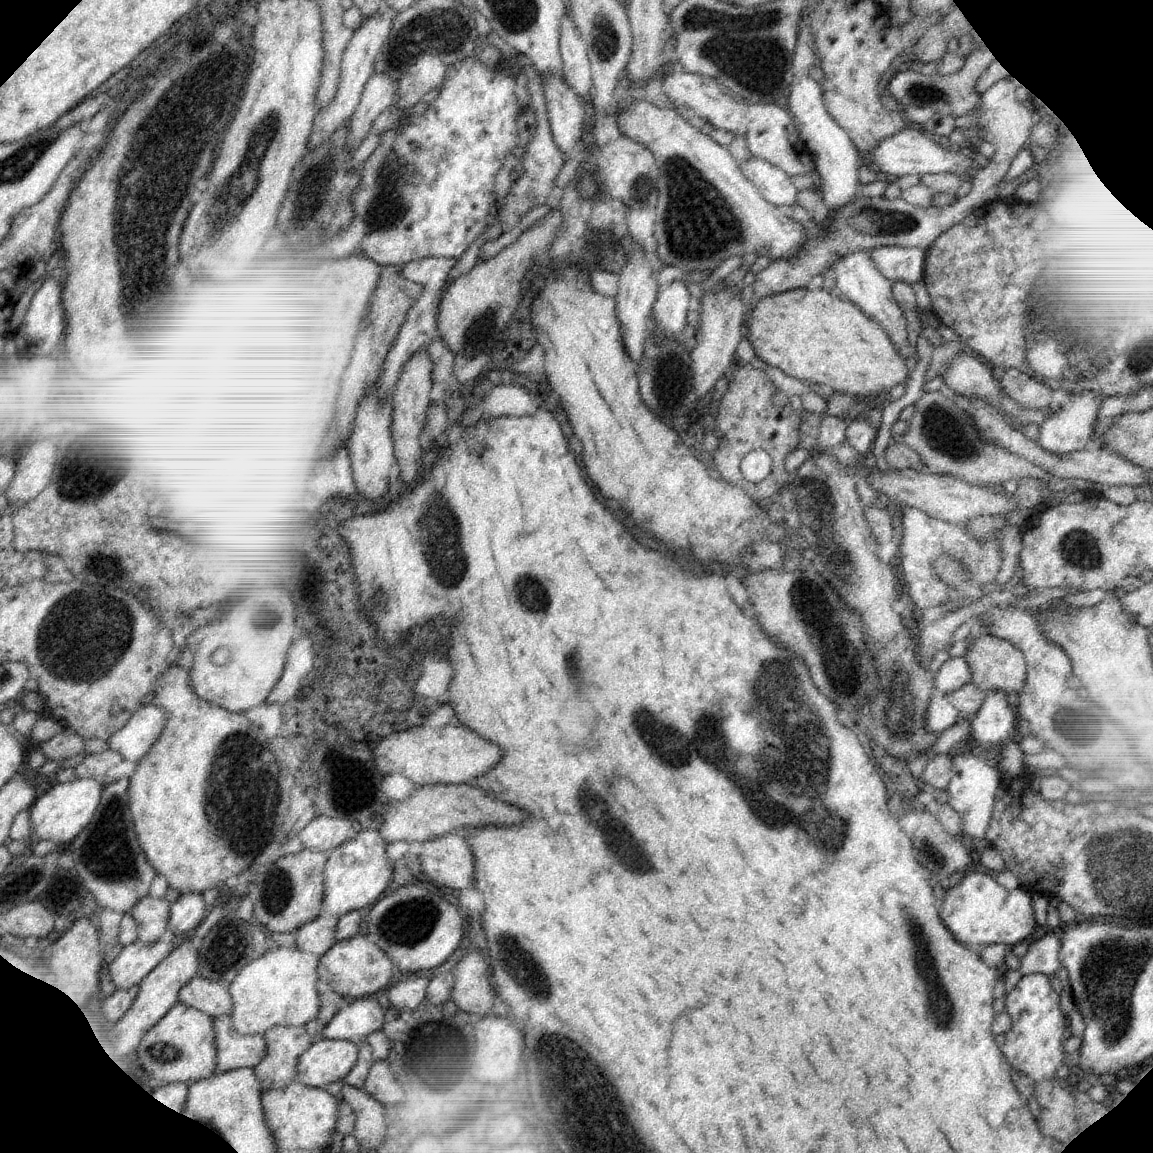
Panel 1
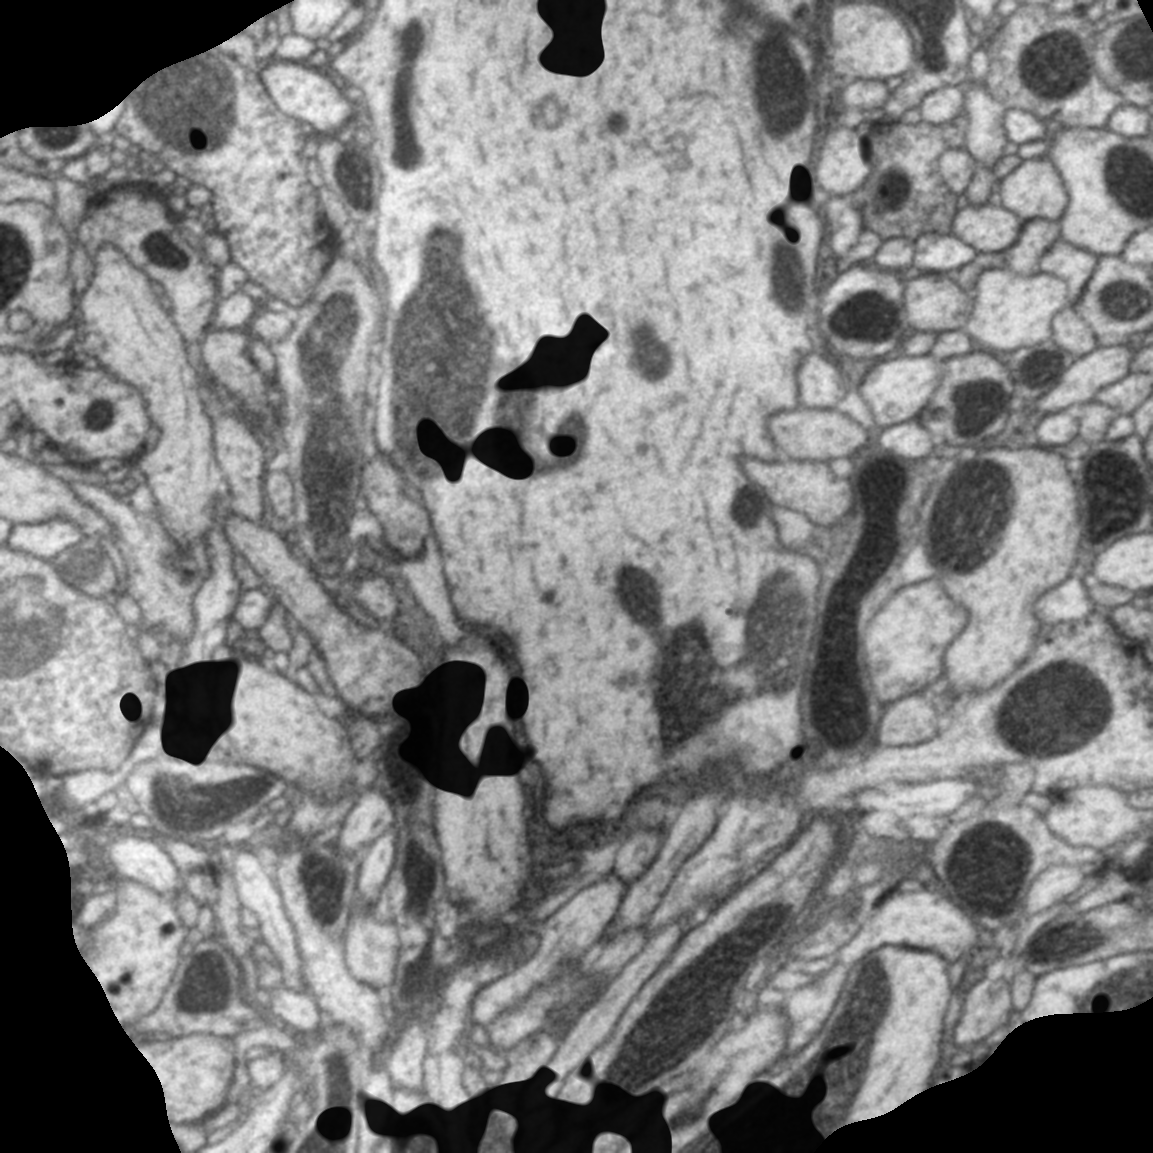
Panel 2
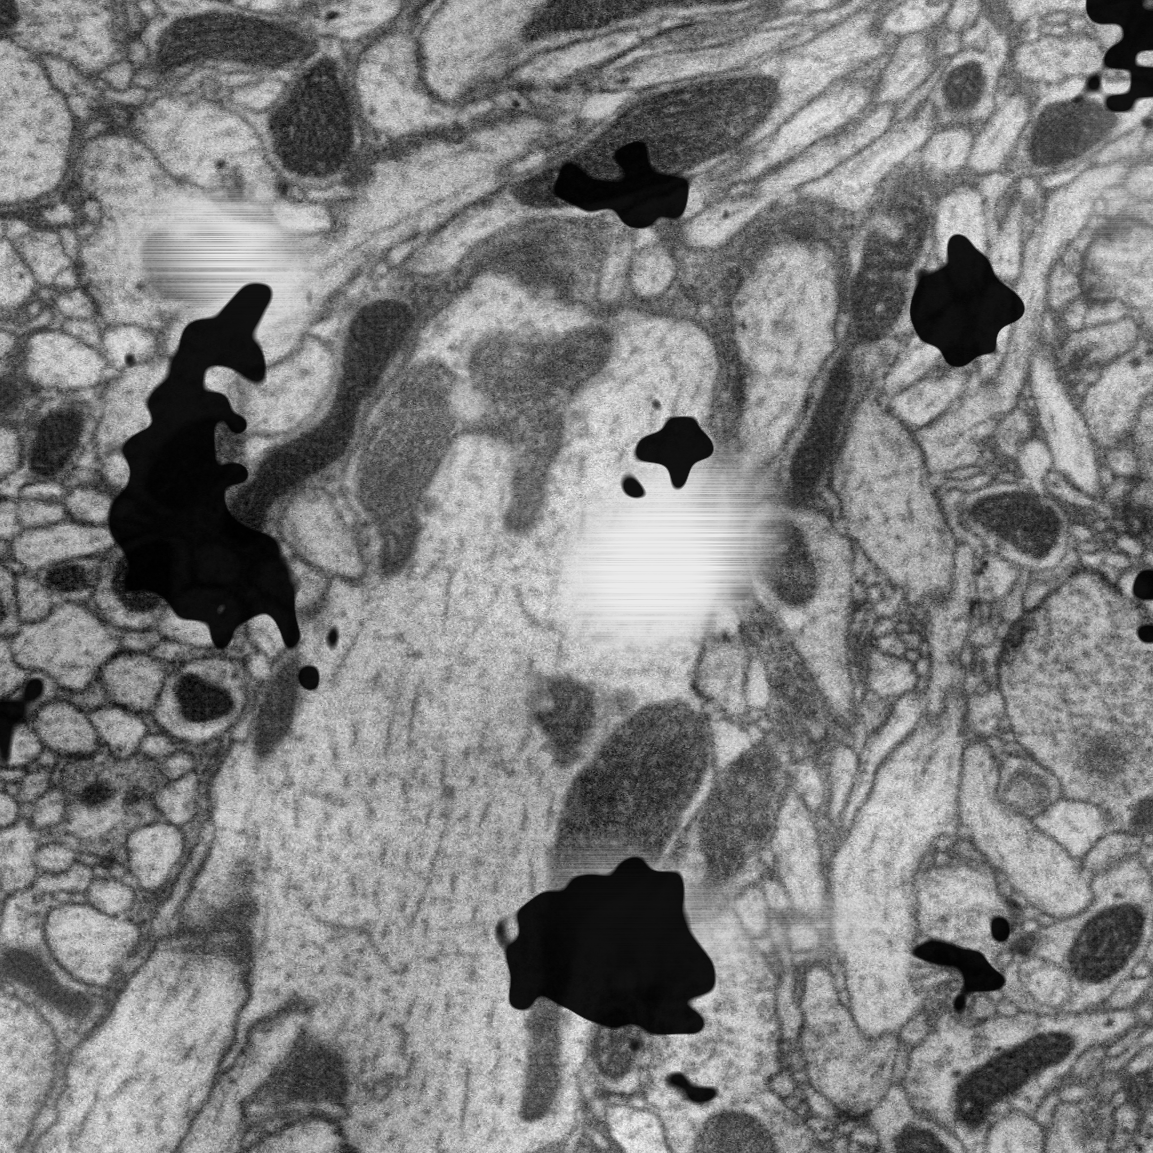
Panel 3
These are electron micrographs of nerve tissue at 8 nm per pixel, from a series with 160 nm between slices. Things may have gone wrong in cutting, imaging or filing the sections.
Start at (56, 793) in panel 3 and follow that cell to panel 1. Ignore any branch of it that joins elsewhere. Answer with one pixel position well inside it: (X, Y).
(379, 1084)

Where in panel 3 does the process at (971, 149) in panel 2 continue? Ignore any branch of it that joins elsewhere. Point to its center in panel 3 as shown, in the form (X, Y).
(13, 848)

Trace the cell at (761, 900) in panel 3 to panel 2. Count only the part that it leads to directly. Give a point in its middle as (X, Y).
(271, 325)

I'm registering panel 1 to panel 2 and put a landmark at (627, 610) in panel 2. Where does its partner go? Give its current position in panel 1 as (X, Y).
(517, 565)

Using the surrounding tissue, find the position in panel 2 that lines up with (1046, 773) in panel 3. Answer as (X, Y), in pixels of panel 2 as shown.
(68, 589)

